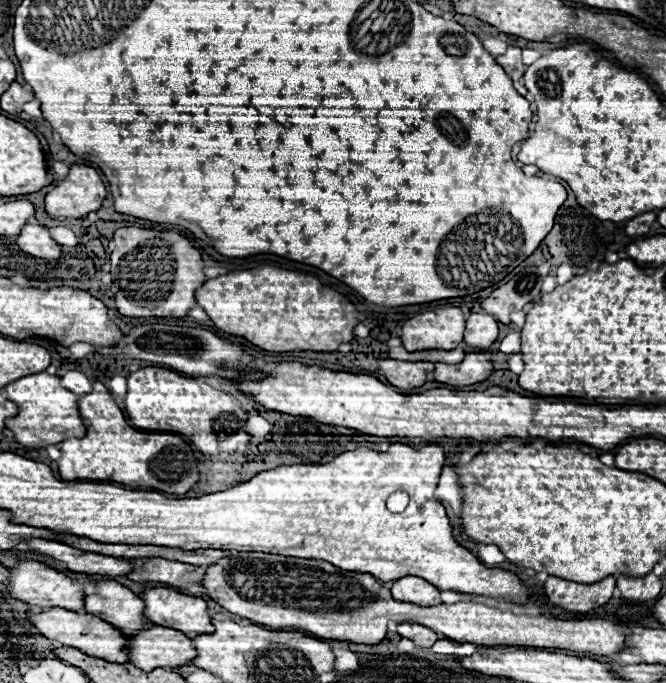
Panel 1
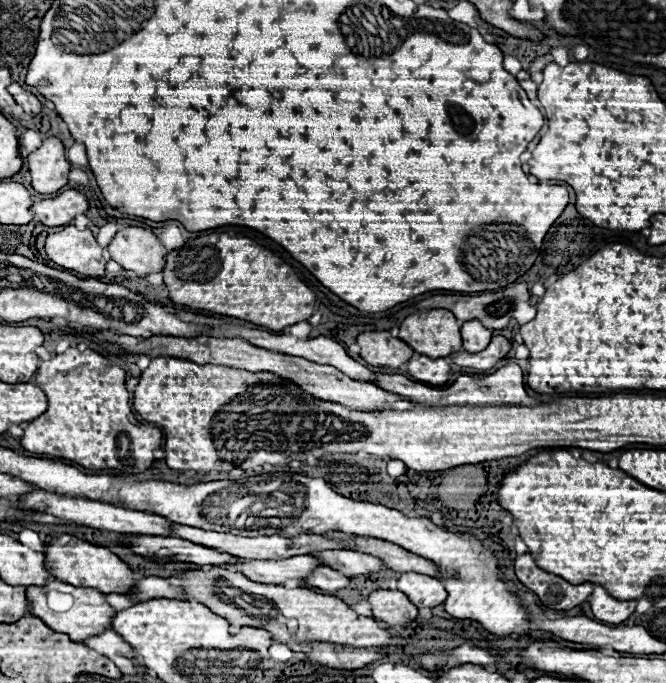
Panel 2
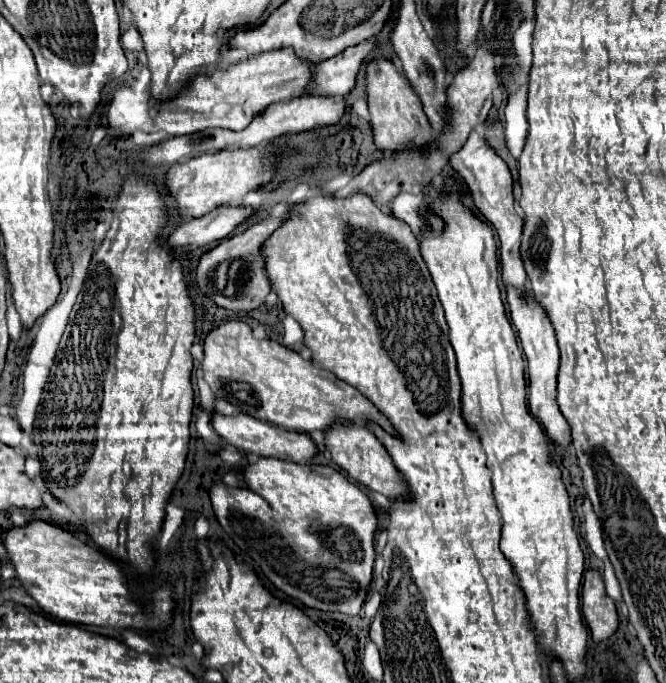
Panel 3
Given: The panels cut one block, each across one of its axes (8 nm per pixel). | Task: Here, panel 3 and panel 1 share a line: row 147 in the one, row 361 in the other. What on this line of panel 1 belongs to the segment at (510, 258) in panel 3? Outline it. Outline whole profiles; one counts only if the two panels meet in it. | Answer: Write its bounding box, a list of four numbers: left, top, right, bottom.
[432,352,492,386]

